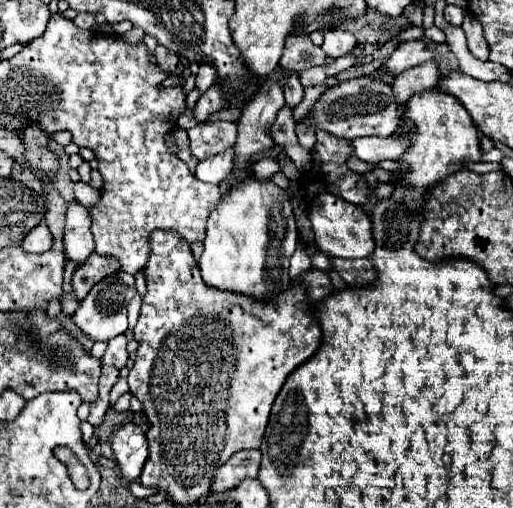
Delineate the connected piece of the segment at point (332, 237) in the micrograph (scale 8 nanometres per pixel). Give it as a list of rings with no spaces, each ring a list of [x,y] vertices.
[[[319,194],[309,202],[309,222],[313,228],[313,240],[319,252],[333,258],[367,258],[375,244],[371,234],[369,216],[351,202],[343,202],[343,198],[335,194]]]

